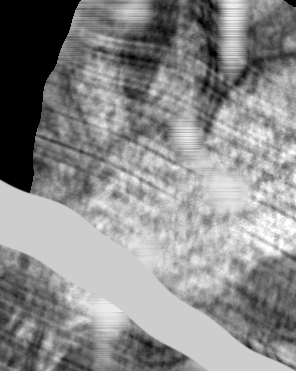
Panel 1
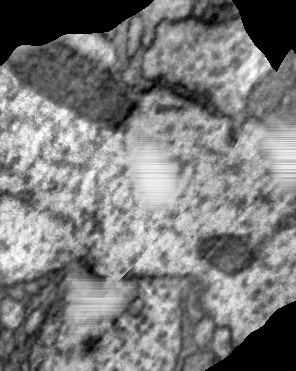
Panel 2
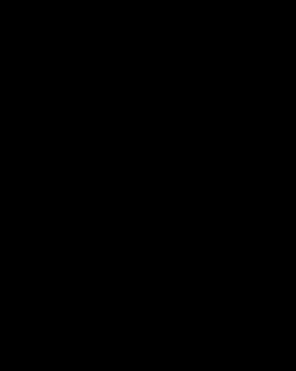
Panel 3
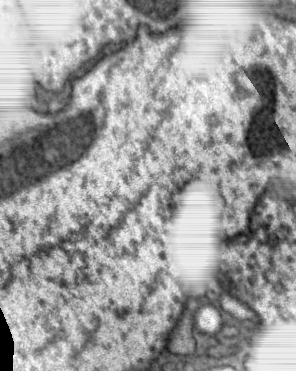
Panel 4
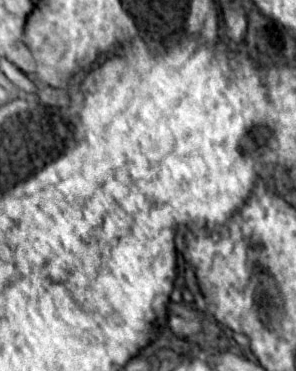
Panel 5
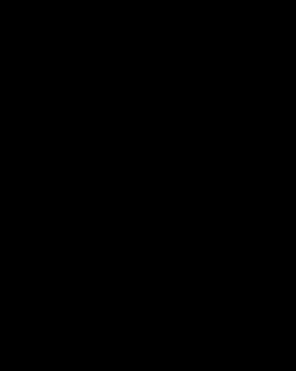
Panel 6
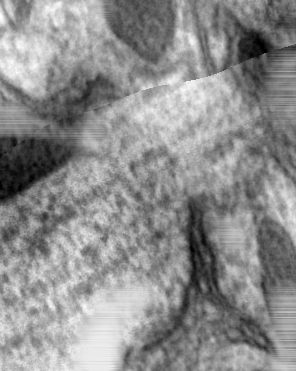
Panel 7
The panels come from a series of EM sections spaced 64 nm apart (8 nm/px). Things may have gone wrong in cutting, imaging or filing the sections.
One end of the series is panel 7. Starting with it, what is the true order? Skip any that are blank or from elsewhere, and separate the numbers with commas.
7, 1, 5, 2, 4

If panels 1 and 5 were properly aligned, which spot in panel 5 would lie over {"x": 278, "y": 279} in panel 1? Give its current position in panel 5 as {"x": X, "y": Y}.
{"x": 40, "y": 149}

